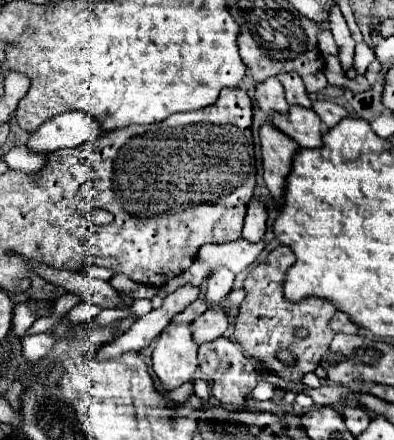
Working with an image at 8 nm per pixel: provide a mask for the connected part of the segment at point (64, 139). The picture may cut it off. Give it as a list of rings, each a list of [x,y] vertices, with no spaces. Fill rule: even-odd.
[[[83,111],[61,113],[43,123],[31,137],[27,147],[41,153],[51,153],[65,147],[79,147],[87,141],[95,141],[103,133],[99,121]]]

